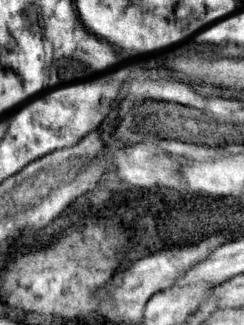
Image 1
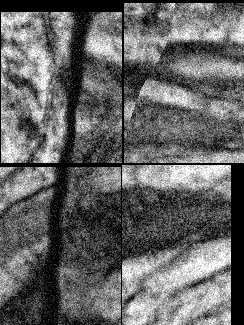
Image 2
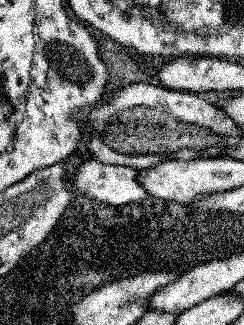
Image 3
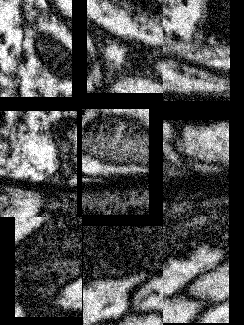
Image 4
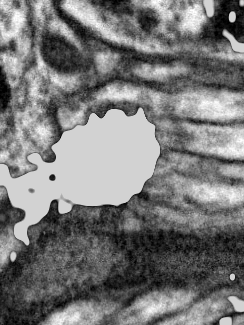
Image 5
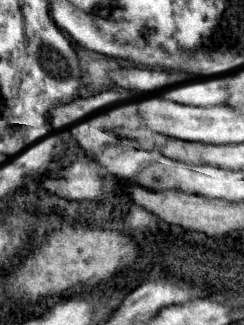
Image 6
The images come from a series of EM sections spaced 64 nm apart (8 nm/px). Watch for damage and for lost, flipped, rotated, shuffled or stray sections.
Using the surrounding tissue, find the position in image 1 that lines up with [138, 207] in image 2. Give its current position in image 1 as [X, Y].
[158, 207]

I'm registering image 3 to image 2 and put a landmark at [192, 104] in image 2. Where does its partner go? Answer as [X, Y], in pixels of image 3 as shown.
[199, 114]

